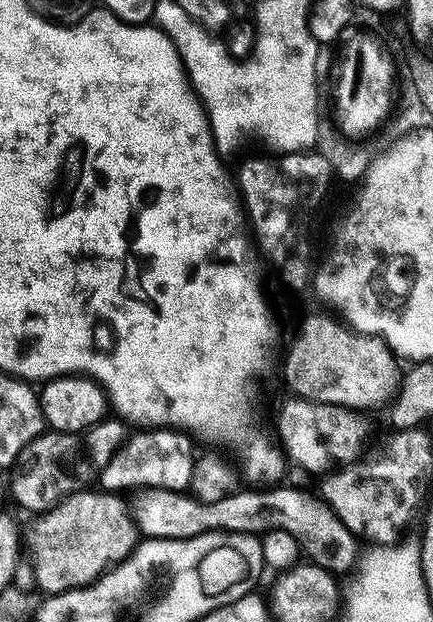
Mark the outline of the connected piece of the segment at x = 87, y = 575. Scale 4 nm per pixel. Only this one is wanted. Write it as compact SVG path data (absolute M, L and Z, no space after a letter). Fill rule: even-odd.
M108 490L76 492L60 500L55 507L34 515L25 528L23 548L35 570L37 588L45 594L85 588L108 572L114 564L126 560L139 543L137 527L120 495Z

